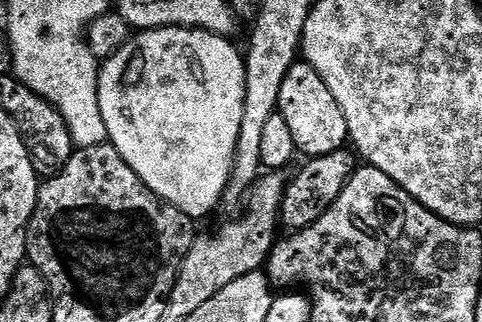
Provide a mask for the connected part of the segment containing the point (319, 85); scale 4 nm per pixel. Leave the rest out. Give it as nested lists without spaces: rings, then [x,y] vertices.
[[[298,62],[291,66],[291,70],[287,70],[287,78],[283,78],[283,86],[279,90],[277,106],[279,115],[291,128],[298,153],[306,152],[304,155],[312,158],[346,147],[349,140],[347,118],[343,118],[343,110],[339,102],[335,102],[335,94],[331,94],[327,82],[319,78],[311,65]]]

